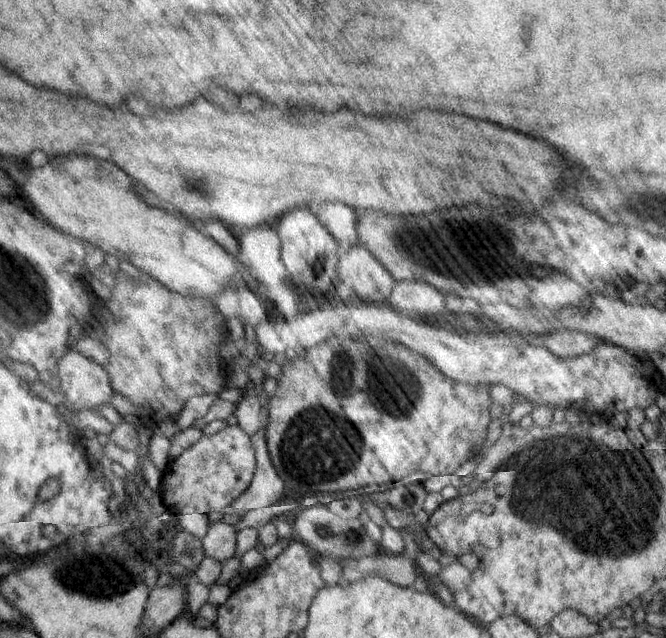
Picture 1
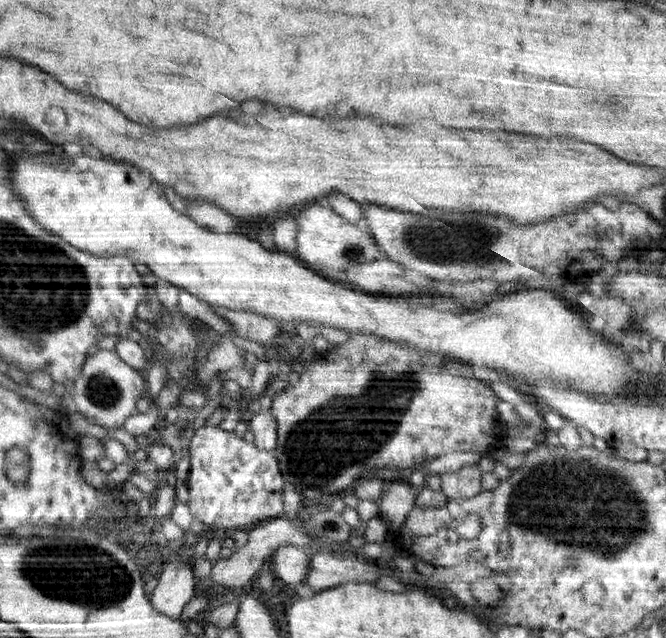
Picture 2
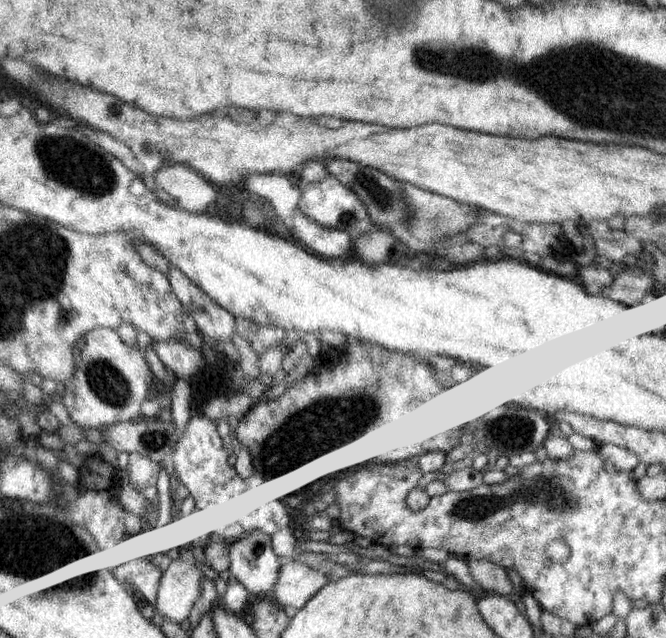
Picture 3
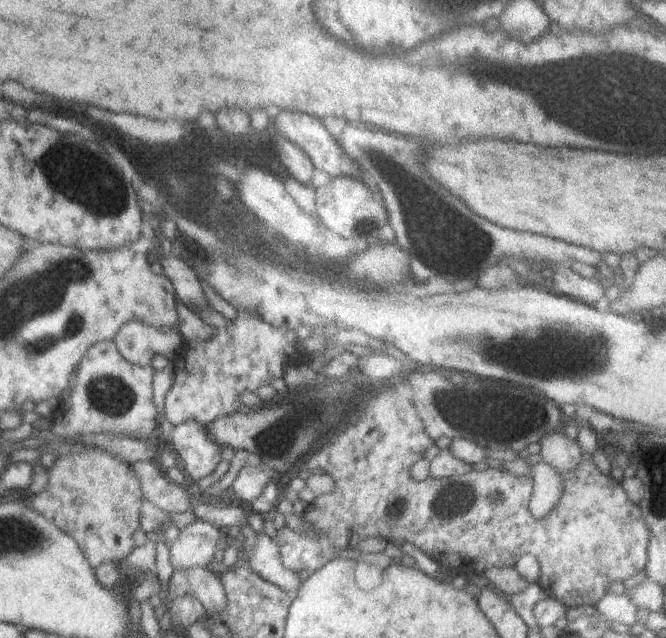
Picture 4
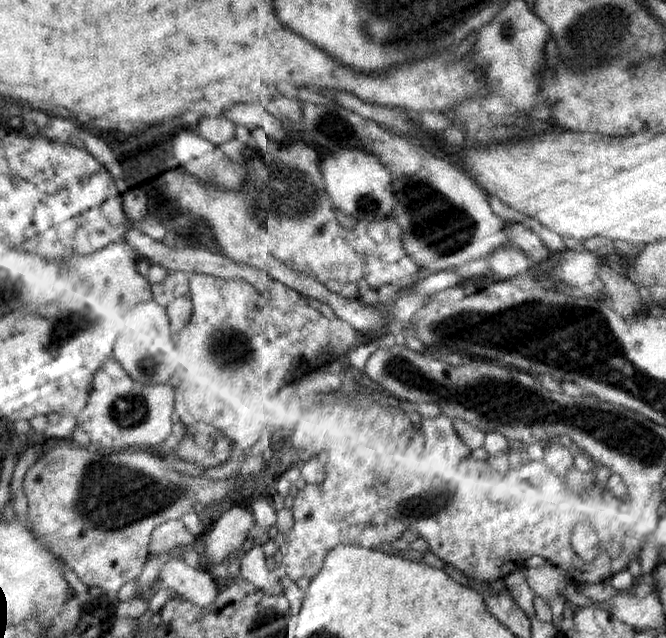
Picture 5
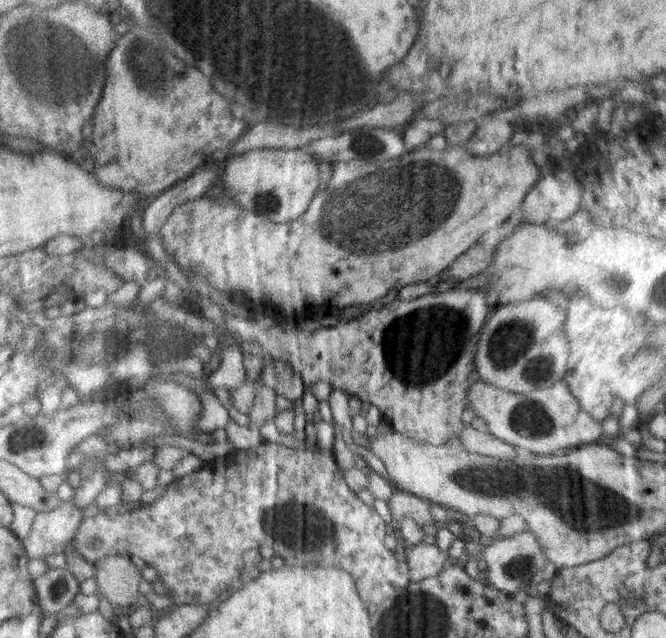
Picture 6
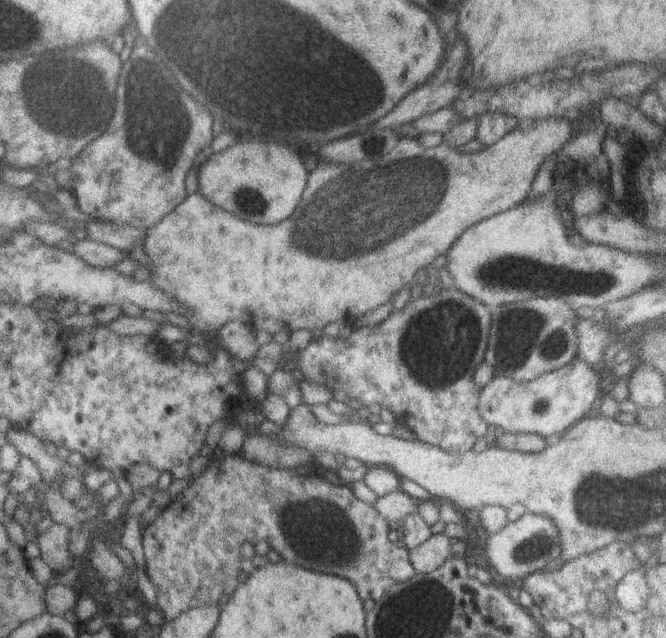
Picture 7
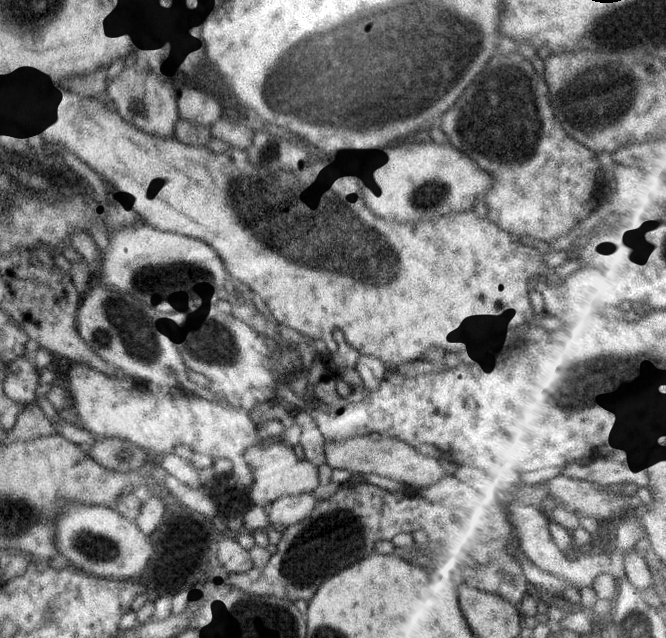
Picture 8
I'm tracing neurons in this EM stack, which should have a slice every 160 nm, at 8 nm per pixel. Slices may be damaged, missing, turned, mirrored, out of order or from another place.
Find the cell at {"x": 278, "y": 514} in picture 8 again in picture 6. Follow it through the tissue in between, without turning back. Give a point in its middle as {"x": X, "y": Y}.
{"x": 400, "y": 504}

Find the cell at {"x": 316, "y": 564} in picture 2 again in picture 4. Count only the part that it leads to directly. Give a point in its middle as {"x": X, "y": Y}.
{"x": 265, "y": 560}

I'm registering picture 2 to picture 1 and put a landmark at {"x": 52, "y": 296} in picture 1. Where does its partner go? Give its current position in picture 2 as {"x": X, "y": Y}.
{"x": 77, "y": 299}

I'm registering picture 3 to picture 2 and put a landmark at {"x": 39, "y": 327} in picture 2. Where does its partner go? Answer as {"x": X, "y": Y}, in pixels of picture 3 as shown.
{"x": 20, "y": 303}

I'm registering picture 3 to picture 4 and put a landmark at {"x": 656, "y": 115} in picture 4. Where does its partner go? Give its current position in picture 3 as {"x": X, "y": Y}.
{"x": 630, "y": 101}

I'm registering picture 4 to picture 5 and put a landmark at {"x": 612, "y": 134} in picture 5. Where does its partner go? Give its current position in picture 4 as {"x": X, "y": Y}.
{"x": 621, "y": 148}

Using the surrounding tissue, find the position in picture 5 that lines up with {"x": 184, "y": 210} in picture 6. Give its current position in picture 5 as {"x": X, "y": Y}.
{"x": 468, "y": 203}

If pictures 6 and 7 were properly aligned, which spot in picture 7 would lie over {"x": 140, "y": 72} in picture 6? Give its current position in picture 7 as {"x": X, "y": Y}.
{"x": 137, "y": 83}

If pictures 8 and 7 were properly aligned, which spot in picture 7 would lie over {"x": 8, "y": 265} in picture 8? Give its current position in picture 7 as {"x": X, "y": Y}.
{"x": 661, "y": 260}

